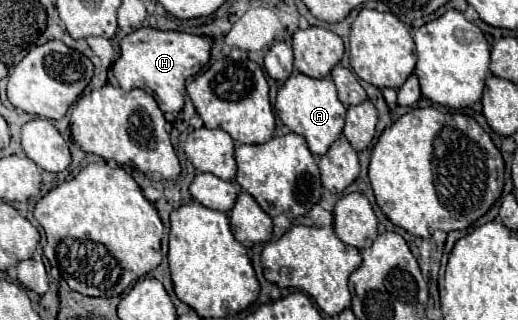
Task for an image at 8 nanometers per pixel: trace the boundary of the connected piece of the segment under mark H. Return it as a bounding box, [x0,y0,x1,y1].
[112,27,210,113]

